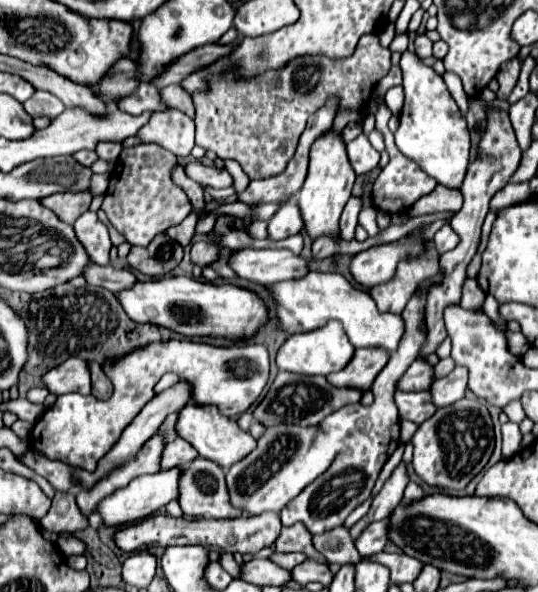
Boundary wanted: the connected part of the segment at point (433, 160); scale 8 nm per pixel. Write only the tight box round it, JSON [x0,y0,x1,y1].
[395,51,471,189]

